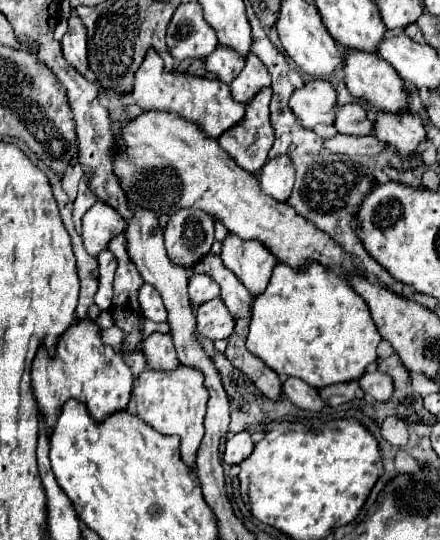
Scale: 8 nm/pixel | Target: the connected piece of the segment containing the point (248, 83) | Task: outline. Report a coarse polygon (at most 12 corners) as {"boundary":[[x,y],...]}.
{"boundary":[[248,54],[230,84],[236,102],[248,104],[270,86],[266,66]]}

